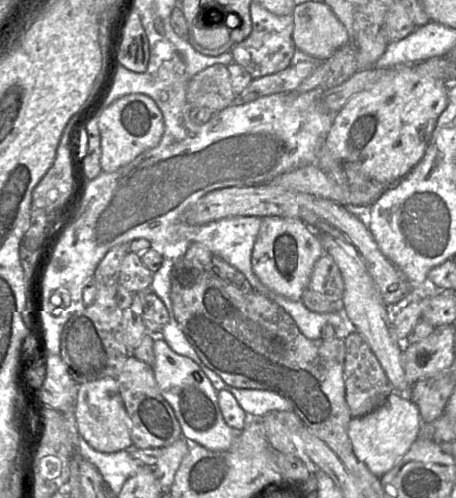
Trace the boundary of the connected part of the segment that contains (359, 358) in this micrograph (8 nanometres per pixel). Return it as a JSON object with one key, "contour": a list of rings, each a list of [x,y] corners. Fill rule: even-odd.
{"contour":[[[353,331],[343,341],[345,399],[352,418],[362,417],[383,404],[394,391],[378,360],[361,335]]]}

